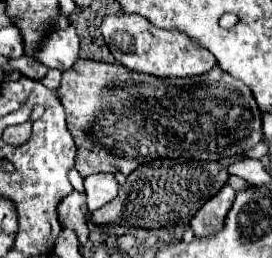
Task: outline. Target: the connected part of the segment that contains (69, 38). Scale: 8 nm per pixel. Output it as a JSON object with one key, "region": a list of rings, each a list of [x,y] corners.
{"region":[[[74,26],[66,30],[54,30],[44,36],[44,42],[36,50],[34,58],[48,68],[58,68],[60,72],[68,70],[78,58],[80,36]]]}

